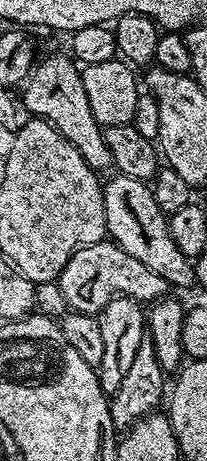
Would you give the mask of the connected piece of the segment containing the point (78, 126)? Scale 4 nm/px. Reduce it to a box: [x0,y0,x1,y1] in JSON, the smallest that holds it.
[22,53,114,173]

